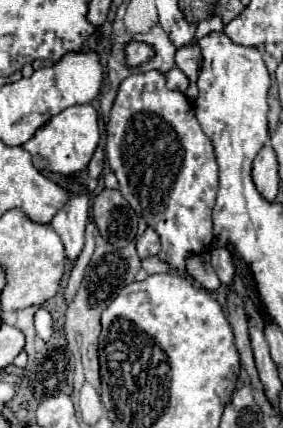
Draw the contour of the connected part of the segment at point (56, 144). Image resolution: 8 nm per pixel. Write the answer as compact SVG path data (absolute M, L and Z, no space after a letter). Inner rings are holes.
M84 104L84 106L70 106L60 114L52 116L22 148L26 148L32 154L32 162L40 172L44 170L44 172L74 174L88 166L98 146L98 140L100 140L98 114L92 104ZM82 128L88 128L88 134L82 132Z

